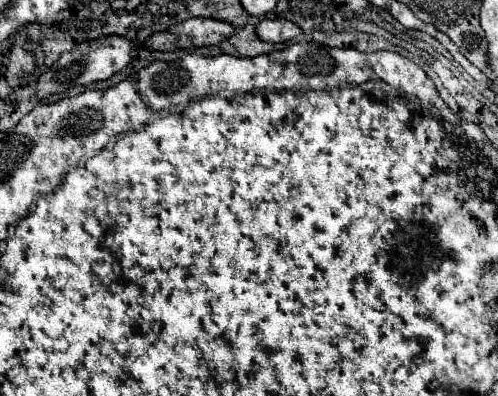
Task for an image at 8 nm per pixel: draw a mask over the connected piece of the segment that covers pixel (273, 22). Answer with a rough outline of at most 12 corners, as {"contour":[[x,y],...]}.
{"contour":[[262,19],[256,31],[268,43],[302,35],[288,19]]}

